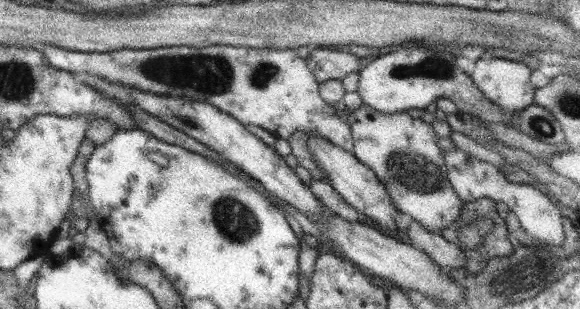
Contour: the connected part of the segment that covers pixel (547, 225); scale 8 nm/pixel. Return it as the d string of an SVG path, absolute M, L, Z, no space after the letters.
M456 147L453 152L443 151L442 156L447 168L447 180L455 190L455 194L459 196L459 200L468 203L477 199L490 198L495 202L503 202L508 206L508 210L513 212L525 233L548 246L561 246L564 238L562 217L557 206L547 195L528 184L507 182L505 175L496 166L472 159Z

